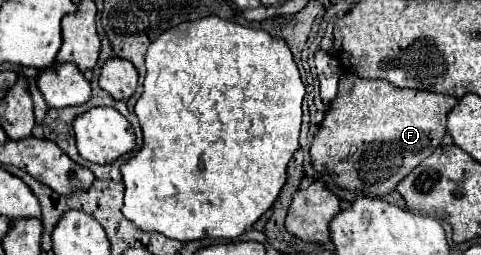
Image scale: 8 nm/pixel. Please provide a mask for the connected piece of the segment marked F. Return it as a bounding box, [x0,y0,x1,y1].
[311,74,457,196]

